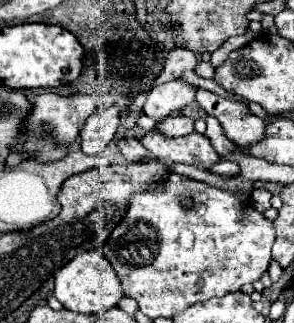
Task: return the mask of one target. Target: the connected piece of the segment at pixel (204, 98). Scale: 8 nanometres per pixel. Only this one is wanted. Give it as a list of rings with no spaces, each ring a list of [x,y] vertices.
[[[198,89],[196,97],[198,97],[198,105],[208,115],[214,115],[220,121],[232,143],[240,147],[250,147],[264,139],[266,123],[260,117],[252,115],[246,103],[220,97],[206,89]]]

